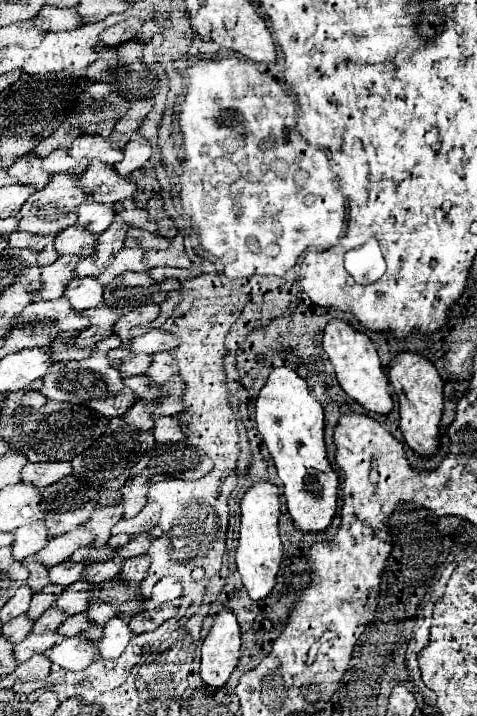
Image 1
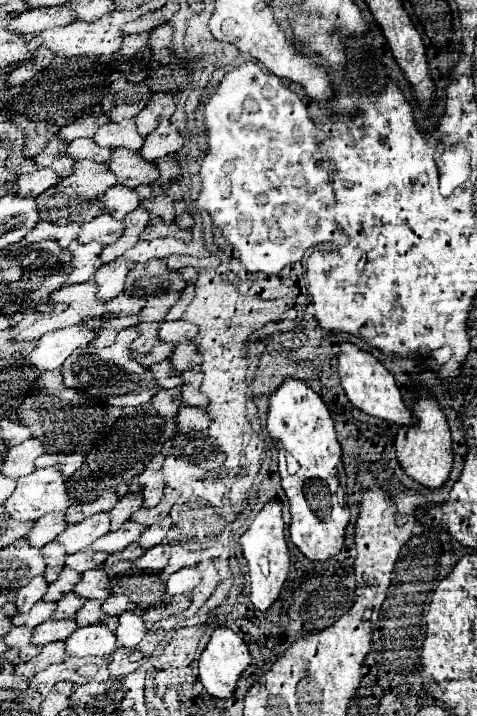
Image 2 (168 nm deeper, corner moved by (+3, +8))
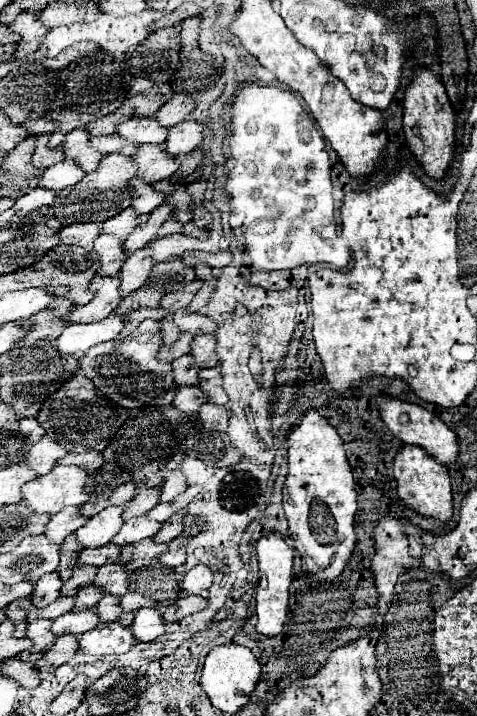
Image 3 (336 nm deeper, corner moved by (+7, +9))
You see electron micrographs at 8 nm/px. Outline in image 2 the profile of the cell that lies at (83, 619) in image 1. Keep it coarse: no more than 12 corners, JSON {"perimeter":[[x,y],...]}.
{"perimeter":[[85,602],[75,614],[77,626],[97,624],[105,618],[101,602]]}

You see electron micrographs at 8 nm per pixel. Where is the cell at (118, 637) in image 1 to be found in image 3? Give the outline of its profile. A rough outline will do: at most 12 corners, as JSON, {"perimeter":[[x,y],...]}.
{"perimeter":[[139,609],[131,625],[139,641],[167,633],[159,609]]}

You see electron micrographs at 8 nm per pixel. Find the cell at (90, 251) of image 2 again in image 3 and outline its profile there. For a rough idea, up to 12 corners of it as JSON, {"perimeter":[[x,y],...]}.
{"perimeter":[[101,235],[95,241],[99,275],[117,275],[127,253],[123,239]]}

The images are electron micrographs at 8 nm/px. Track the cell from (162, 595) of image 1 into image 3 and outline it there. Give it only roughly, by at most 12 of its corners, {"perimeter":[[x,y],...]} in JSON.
{"perimeter":[[207,565],[183,575],[181,595],[203,595],[213,585]]}

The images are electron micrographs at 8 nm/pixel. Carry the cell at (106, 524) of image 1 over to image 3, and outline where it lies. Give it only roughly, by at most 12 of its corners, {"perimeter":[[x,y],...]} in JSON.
{"perimeter":[[161,487],[139,489],[123,521],[141,517],[161,501]]}

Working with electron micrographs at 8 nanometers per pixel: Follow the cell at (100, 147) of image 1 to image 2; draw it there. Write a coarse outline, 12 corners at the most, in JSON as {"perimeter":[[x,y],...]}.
{"perimeter":[[133,120],[105,124],[93,140],[103,148],[139,150],[143,136]]}

